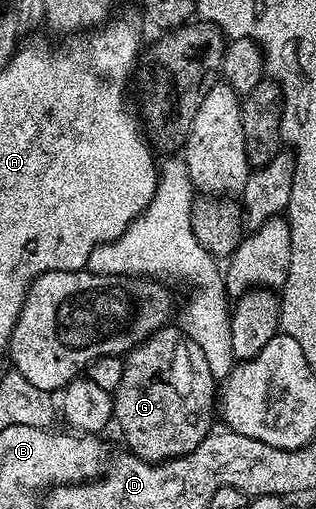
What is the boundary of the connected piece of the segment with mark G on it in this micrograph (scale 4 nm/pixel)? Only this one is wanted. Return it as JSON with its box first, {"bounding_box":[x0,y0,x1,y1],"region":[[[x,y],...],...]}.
{"bounding_box":[112,325,216,463],"region":[[[174,325],[162,327],[154,335],[148,336],[141,345],[132,348],[130,352],[125,355],[124,377],[120,377],[120,385],[112,392],[112,398],[114,401],[113,422],[116,424],[116,427],[118,423],[119,429],[122,430],[122,439],[130,446],[127,447],[129,454],[140,457],[149,463],[166,463],[169,459],[178,459],[182,455],[192,453],[192,449],[196,449],[196,445],[200,445],[200,441],[204,441],[204,437],[210,434],[212,428],[215,426],[216,380],[212,369],[208,369],[208,361],[204,358],[204,352],[200,350],[200,345],[196,345],[196,341],[192,341],[192,337],[188,337],[185,331]]]}

